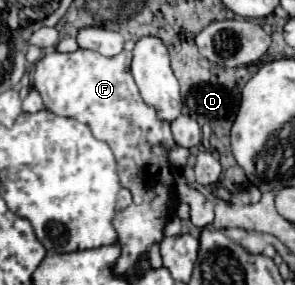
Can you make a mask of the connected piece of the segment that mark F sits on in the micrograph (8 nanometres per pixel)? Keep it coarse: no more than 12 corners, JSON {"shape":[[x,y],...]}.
{"shape":[[130,51],[44,55],[54,115],[108,143],[134,197],[122,257],[164,239],[176,173],[170,123],[142,101]]}

